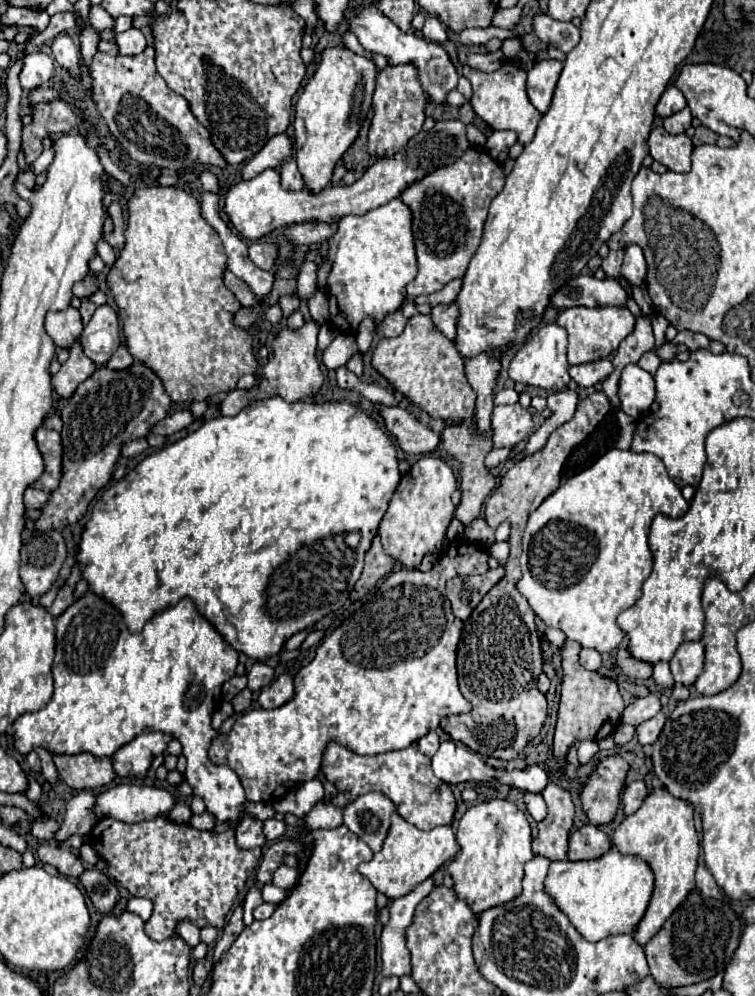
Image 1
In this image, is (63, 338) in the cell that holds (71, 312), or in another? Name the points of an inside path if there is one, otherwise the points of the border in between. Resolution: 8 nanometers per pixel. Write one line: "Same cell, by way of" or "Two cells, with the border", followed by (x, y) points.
Same cell, by way of (68, 325)

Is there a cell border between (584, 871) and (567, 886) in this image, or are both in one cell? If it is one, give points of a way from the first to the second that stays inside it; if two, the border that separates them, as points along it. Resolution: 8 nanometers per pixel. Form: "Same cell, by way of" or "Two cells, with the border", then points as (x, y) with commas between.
Same cell, by way of (574, 877)

